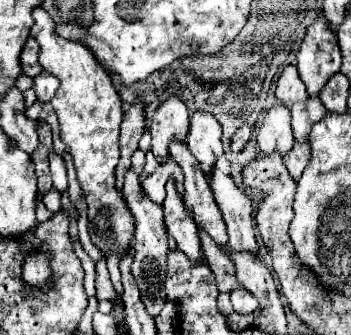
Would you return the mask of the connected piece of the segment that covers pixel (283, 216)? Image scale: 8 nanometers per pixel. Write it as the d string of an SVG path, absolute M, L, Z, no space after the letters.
M278 154L260 156L244 168L244 184L258 194L258 212L256 224L290 224L292 220L292 202L296 194L296 182L288 174L284 160Z

